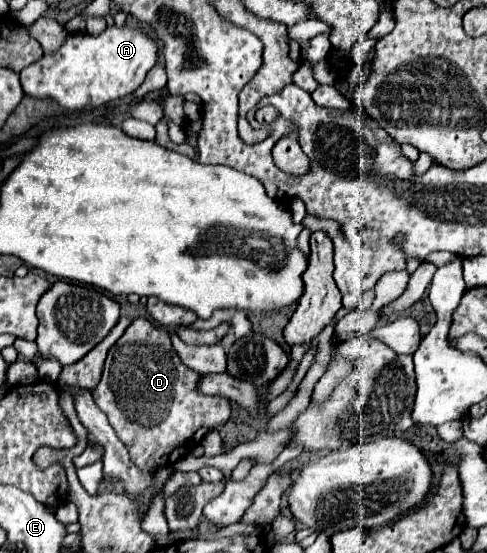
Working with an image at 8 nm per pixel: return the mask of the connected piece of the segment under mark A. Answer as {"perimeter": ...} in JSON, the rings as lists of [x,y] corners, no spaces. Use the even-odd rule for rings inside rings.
{"perimeter":[[[112,26],[100,36],[70,34],[54,54],[42,56],[38,62],[20,72],[22,90],[38,100],[52,100],[70,112],[98,108],[110,100],[132,94],[156,64],[156,42],[136,28]]]}

